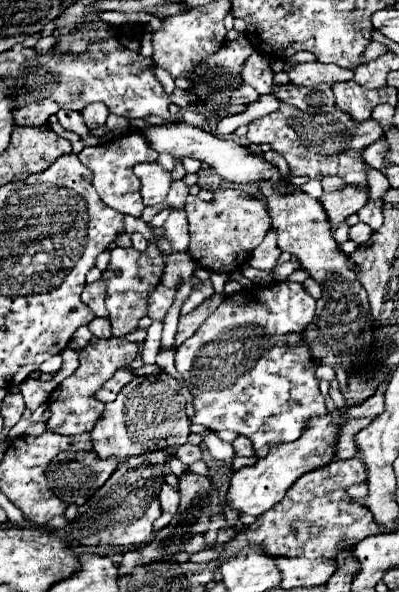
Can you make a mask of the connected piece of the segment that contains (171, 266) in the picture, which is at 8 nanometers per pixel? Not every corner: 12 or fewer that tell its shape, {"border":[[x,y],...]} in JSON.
{"border":[[167,238],[159,250],[167,254],[161,283],[171,289],[183,284],[203,286],[195,278],[189,254],[175,254]]}

